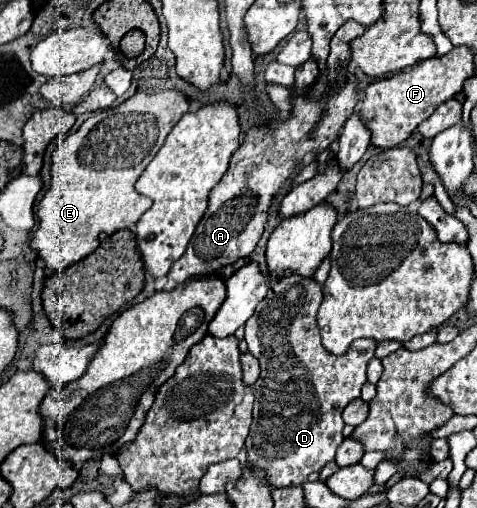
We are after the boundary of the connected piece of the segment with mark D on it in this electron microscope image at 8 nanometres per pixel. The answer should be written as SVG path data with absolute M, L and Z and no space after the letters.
M299 273L281 277L267 293L267 297L257 305L255 315L245 323L245 341L249 351L261 363L259 381L253 387L255 409L249 437L245 441L247 467L251 471L259 469L265 473L265 483L269 487L289 487L303 485L307 475L319 471L325 463L333 461L337 447L343 443L343 419L341 413L349 401L361 395L361 387L367 381L365 371L369 359L375 355L377 341L353 341L343 357L329 353L321 345L321 331L317 327L317 309L321 303L321 283L315 277L301 277Z

